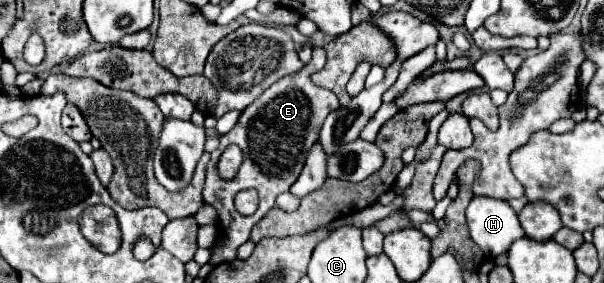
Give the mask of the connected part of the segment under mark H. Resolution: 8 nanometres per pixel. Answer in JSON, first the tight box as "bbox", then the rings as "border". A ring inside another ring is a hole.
{"bbox":[467,197,525,259],"border":[[[491,197],[471,199],[467,207],[467,227],[469,237],[491,259],[505,253],[515,239],[521,239],[525,235],[511,205],[507,201]]]}

